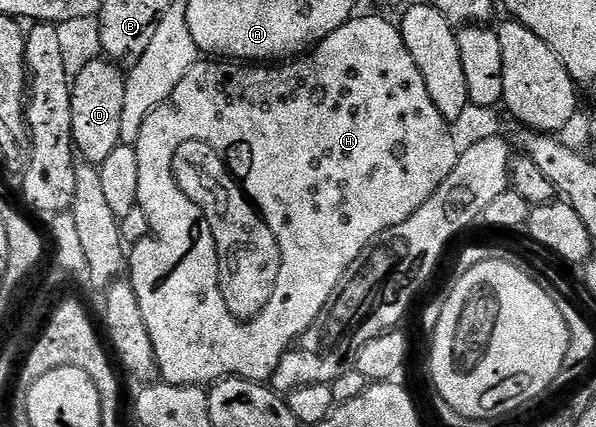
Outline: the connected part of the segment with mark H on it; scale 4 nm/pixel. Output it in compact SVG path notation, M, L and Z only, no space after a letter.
M353 16L352 20L347 21L342 27L338 27L338 31L334 31L311 51L305 52L279 67L257 67L252 63L233 63L228 59L201 59L190 67L190 71L186 71L186 79L182 79L182 83L178 83L178 87L174 87L174 95L170 95L170 99L166 99L166 103L158 106L146 119L146 123L142 123L142 135L138 135L134 148L138 155L138 208L146 211L148 235L143 237L137 245L131 246L130 273L132 269L132 274L130 274L130 280L134 287L134 295L138 295L138 307L142 307L142 319L146 319L146 331L150 331L150 343L154 343L156 368L163 380L175 385L202 385L205 387L222 381L225 377L244 377L247 381L267 382L284 352L294 344L296 338L304 333L306 327L310 327L310 323L314 323L314 319L322 311L322 307L326 307L326 303L332 297L332 292L338 287L338 283L344 272L350 267L350 263L354 263L354 259L358 259L361 251L378 234L408 219L422 203L426 203L426 199L430 199L430 195L444 182L446 175L450 175L450 171L454 171L458 148L456 149L456 141L452 138L453 126L444 118L442 111L438 111L438 107L434 107L434 99L430 99L430 91L426 91L426 79L422 79L422 71L418 71L418 63L414 63L410 51L406 51L406 43L400 34L399 24L392 22L391 25L384 17L360 16Z

